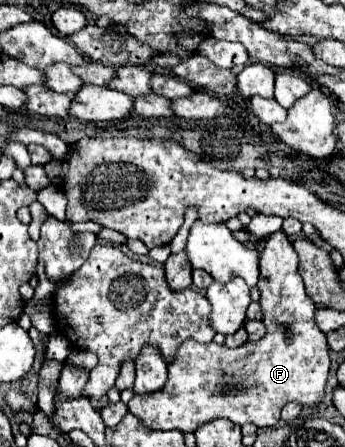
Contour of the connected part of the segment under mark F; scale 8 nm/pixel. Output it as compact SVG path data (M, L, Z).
M283 231L273 233L267 243L265 251L259 257L259 283L257 289L261 293L261 309L263 309L263 325L267 329L265 337L259 341L247 341L243 347L229 349L217 343L197 343L193 339L185 341L175 361L169 365L169 379L165 387L151 395L133 395L127 403L129 411L143 419L145 425L151 429L179 429L179 431L195 431L199 425L225 417L235 425L253 423L257 427L273 427L279 423L279 415L283 405L297 401L303 407L315 407L321 403L325 395L325 383L329 375L329 347L325 335L315 325L315 303L305 291L303 279L297 271L297 253Z

